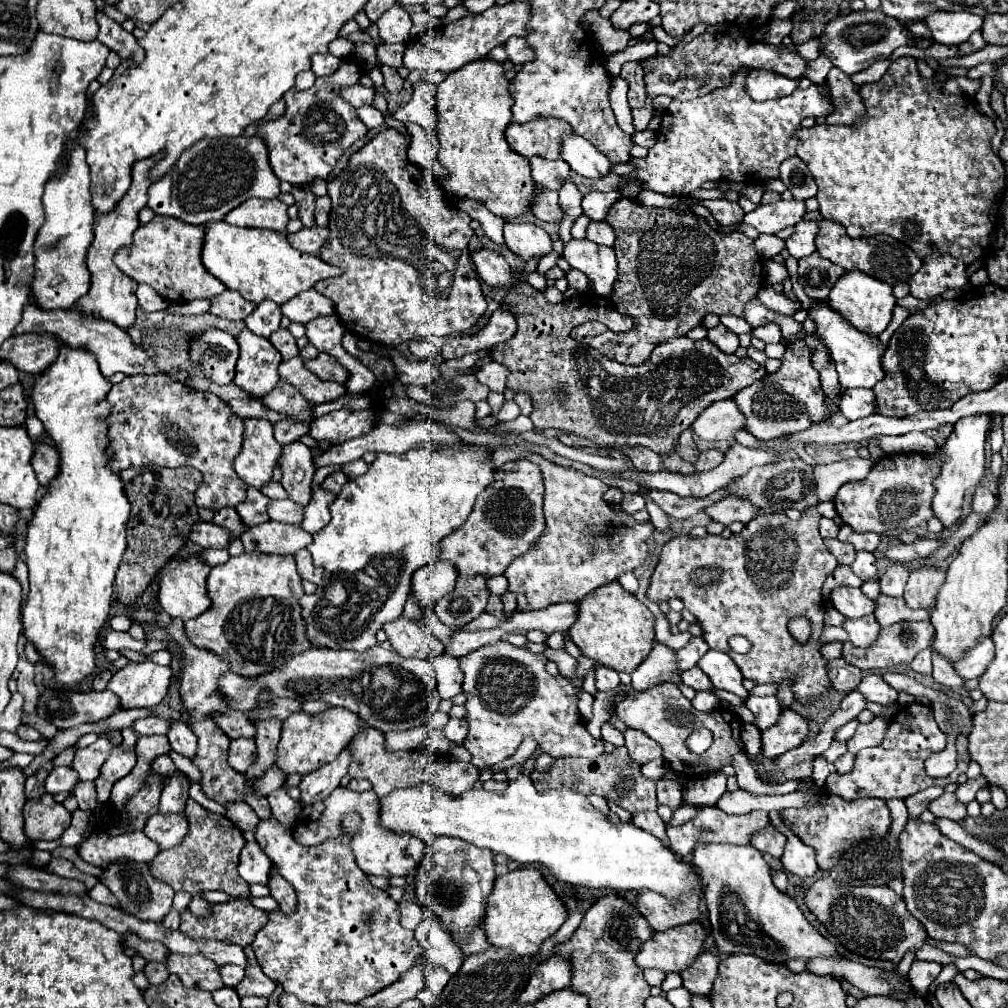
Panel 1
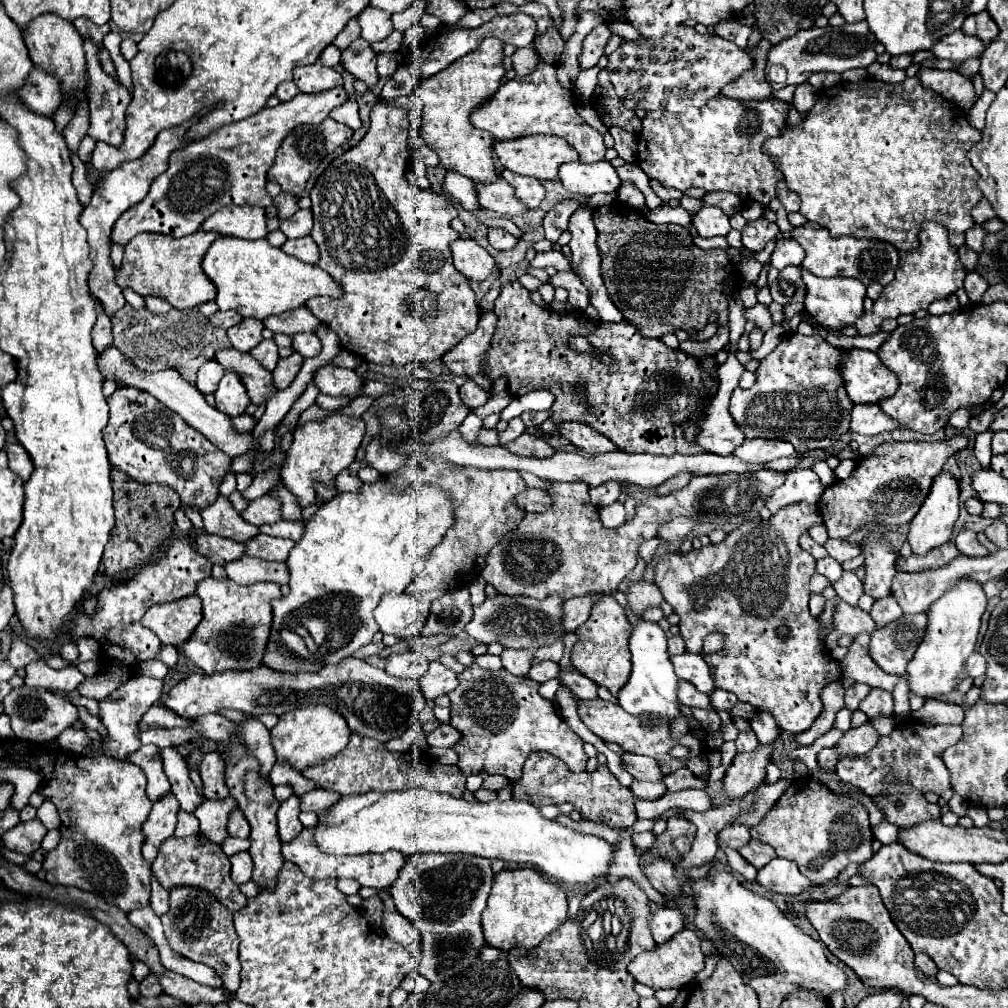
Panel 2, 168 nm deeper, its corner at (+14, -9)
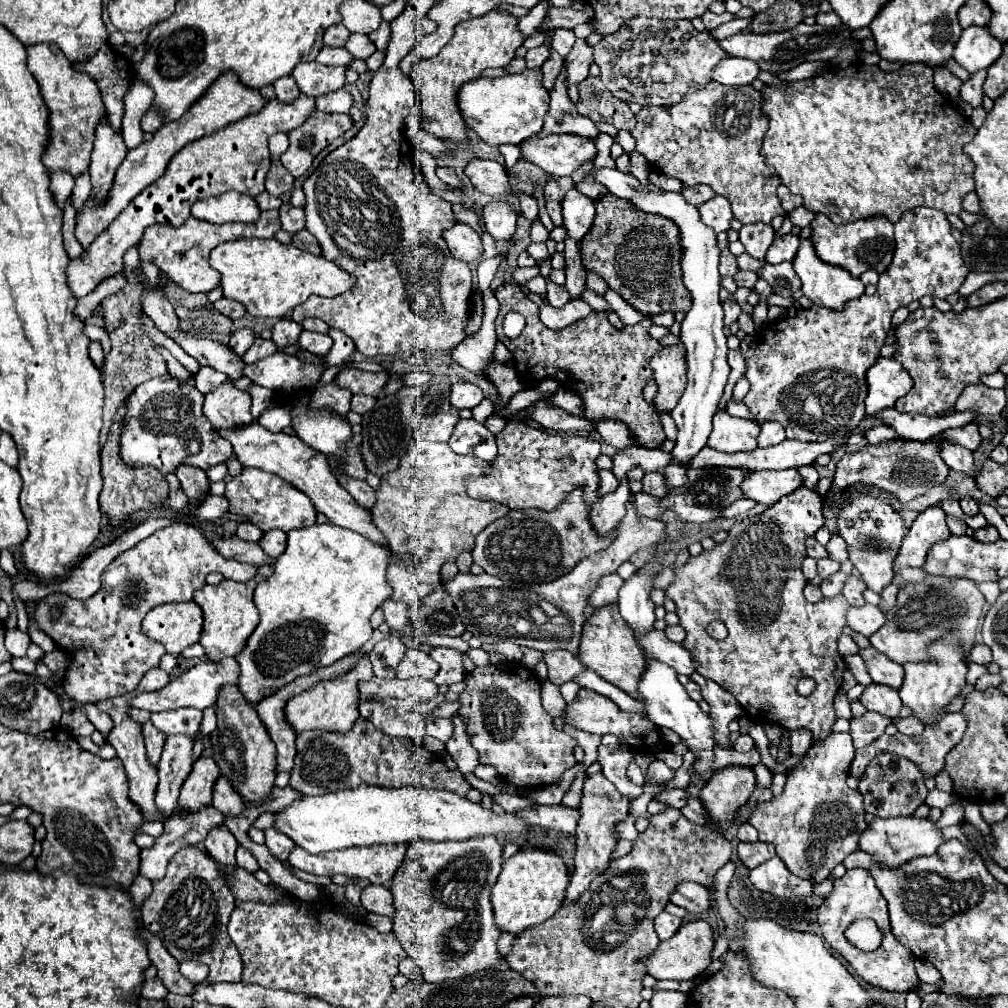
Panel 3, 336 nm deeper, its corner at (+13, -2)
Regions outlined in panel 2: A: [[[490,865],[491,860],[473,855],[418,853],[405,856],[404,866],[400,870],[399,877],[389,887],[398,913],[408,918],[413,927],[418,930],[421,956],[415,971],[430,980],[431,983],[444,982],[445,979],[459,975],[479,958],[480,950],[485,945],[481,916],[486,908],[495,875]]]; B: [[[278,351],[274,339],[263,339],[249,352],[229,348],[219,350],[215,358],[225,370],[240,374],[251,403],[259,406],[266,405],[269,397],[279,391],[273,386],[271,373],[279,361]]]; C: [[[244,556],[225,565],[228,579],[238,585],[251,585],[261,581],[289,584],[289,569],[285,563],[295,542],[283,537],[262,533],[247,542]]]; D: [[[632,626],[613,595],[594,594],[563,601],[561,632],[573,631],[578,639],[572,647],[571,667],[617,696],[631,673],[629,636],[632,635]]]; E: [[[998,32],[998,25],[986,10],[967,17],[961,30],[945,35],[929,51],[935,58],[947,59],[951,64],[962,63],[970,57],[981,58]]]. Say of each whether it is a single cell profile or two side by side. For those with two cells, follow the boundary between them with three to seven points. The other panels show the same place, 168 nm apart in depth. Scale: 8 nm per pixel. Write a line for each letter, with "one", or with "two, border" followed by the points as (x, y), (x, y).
A: one
B: two, border (249, 351), (249, 354), (261, 366), (271, 371)
C: two, border (245, 555), (268, 561), (284, 562)
D: two, border (599, 594), (590, 609), (587, 619), (573, 631)
E: two, border (960, 30), (975, 36), (985, 46)

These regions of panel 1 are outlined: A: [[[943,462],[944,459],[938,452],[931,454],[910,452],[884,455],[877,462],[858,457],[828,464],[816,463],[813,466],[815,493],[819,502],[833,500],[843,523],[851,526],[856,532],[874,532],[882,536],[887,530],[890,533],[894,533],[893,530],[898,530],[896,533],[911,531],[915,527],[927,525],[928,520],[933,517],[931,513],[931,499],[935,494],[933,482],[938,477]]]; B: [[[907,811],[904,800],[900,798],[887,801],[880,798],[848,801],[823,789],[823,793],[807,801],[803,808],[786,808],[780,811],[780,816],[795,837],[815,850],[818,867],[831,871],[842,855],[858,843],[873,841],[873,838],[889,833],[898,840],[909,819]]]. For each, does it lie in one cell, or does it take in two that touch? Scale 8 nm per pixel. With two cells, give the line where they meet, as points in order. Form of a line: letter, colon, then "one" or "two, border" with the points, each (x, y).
A: two, border (875, 462), (861, 479), (846, 481), (837, 490), (833, 499)
B: two, border (886, 801), (885, 804), (890, 814), (889, 832)

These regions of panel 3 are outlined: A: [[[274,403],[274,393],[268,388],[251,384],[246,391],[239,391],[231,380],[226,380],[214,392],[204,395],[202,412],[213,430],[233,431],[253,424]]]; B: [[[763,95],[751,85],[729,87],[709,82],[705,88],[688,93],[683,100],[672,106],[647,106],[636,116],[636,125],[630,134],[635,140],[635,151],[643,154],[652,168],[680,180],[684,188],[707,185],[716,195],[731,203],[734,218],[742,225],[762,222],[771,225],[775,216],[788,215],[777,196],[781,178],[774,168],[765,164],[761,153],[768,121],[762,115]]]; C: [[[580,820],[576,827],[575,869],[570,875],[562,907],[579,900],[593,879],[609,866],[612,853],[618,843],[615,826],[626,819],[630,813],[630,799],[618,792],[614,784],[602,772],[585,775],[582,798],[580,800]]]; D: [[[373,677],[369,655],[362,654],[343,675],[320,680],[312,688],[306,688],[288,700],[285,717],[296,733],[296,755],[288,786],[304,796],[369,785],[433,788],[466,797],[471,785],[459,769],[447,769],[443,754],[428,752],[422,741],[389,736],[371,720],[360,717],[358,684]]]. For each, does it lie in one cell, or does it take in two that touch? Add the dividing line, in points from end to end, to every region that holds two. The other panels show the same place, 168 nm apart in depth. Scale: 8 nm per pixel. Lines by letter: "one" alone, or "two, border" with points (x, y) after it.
A: two, border (246, 390), (250, 396), (249, 410), (255, 419)
B: one
C: one
D: two, border (359, 716), (346, 731), (317, 729), (296, 733)

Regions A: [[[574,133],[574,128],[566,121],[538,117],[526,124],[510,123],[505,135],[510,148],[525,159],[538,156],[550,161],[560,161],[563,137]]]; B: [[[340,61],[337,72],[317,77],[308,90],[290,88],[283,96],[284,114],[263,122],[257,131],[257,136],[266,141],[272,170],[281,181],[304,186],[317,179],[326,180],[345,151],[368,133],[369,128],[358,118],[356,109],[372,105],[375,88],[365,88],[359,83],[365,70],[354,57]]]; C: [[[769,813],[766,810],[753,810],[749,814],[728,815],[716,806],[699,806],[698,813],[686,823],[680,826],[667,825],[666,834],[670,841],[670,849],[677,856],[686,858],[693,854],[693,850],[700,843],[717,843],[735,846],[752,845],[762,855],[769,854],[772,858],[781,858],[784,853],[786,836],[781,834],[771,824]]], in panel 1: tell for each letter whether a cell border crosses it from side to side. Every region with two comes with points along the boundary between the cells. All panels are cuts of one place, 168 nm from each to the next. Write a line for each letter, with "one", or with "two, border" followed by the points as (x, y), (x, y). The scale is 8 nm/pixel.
A: one
B: two, border (359, 83), (345, 85), (338, 93), (356, 108)
C: two, border (770, 824), (757, 831), (750, 839), (749, 844)

